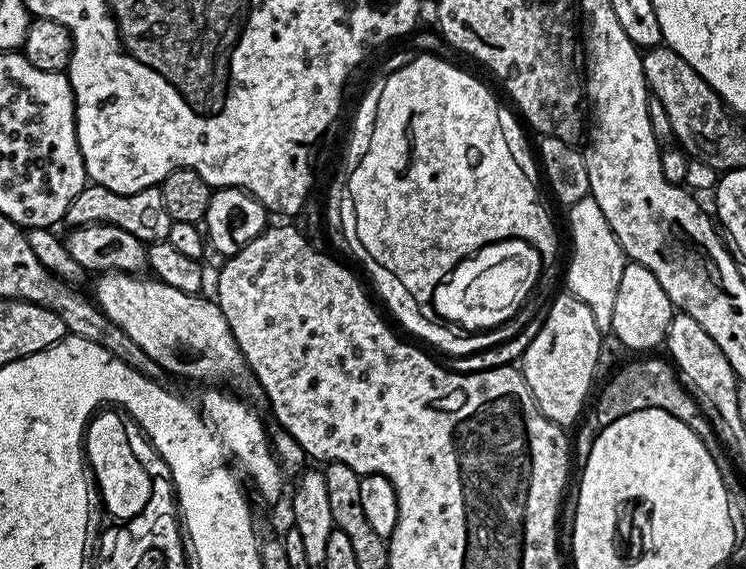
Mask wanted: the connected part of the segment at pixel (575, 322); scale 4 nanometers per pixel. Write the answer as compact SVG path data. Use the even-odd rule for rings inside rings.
M563 295L547 305L543 313L544 321L542 316L540 329L524 352L522 371L541 414L558 425L569 426L579 418L588 400L588 391L592 388L592 379L600 364L602 334L594 322L594 314L590 314L590 306L586 306L586 302L577 296Z

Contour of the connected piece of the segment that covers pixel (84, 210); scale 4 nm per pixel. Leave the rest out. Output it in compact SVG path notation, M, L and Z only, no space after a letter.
M89 183L70 202L67 223L72 226L81 224L109 224L122 226L122 230L130 230L134 238L144 241L145 245L156 243L158 240L167 240L170 234L172 219L166 214L166 205L162 202L159 187L138 190L138 194L114 194L114 190L106 190L106 186Z

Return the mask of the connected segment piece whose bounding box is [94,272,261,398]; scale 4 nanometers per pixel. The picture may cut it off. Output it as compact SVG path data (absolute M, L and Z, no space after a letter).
M130 272L97 275L96 307L164 368L165 373L172 375L173 372L188 380L225 380L233 393L244 398L259 397L260 384L244 361L242 350L238 350L238 342L234 342L234 334L230 334L230 322L226 322L226 314L222 314L215 299L208 297L207 300L204 294L186 294L161 280L144 278Z

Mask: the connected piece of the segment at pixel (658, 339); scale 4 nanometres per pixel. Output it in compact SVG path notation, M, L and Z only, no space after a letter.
M625 263L622 270L622 282L618 282L618 298L614 298L614 322L611 335L617 336L636 354L648 354L651 348L665 343L668 327L672 321L674 309L666 290L658 283L658 278L650 274L650 270L641 264Z

